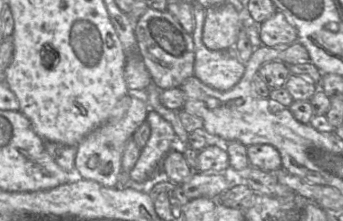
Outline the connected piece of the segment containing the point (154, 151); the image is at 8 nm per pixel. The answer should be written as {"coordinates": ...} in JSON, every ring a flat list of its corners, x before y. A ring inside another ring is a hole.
{"coordinates":[[149,109,147,121,151,127,150,138,130,171,131,179,139,185,150,185,154,180,163,178,162,161,171,150,180,147,171,123,156,111]]}

